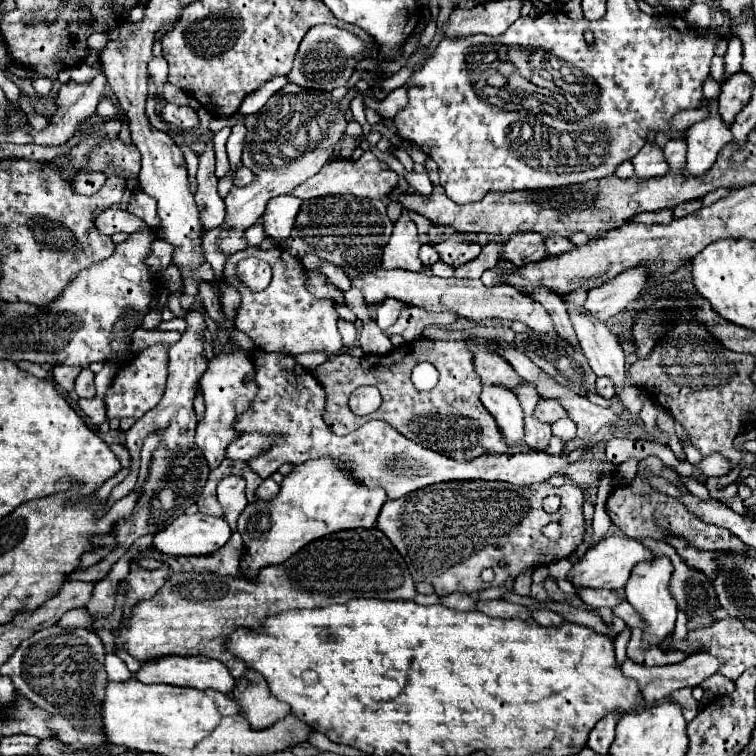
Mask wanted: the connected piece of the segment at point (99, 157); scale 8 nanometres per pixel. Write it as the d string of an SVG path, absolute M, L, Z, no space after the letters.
M105 139L97 151L89 157L91 173L103 175L121 175L125 181L137 179L141 169L141 155L133 143L123 143L121 139Z

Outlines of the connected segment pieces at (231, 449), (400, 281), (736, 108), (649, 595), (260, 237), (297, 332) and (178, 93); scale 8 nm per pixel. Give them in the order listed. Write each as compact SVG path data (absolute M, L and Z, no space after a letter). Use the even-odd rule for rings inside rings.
M245 433L245 435L239 435L233 443L229 443L225 455L233 461L249 461L249 459L257 457L259 453L267 451L273 441L275 441L273 435Z
M377 269L369 272L360 278L352 280L355 287L365 293L365 301L369 305L377 305L385 299L399 299L403 303L415 305L415 307L423 307L427 311L451 311L463 319L481 323L485 319L507 319L507 321L521 321L527 327L535 329L537 333L547 333L553 335L555 327L553 321L549 317L549 313L541 307L541 303L537 303L535 299L531 299L529 295L519 293L515 287L509 285L497 285L497 287L485 287L479 279L441 279L441 277L429 277L427 273L419 271L405 271L405 269Z
M743 71L729 77L723 83L721 95L719 95L719 113L721 113L721 119L725 121L725 125L731 125L735 121L737 113L749 103L753 85L755 85L755 81Z
M653 557L653 563L641 563L633 567L633 575L629 577L629 583L625 585L625 599L637 609L637 613L647 623L643 641L649 645L661 645L675 629L677 603L669 591L671 573L673 573L673 563L669 557Z
M261 217L258 219L255 225L251 226L245 232L245 239L250 246L258 246L267 238L265 231L263 231L263 224L261 223Z
M249 247L245 251L239 251L237 255L231 255L229 261L225 263L225 279L229 285L237 287L243 301L241 307L237 309L235 317L235 327L245 333L257 349L263 351L277 351L277 353L287 353L287 355L301 355L307 351L323 351L327 355L337 355L343 351L343 341L337 331L337 311L331 301L321 301L315 299L307 291L307 273L303 271L303 265L289 255L285 249L271 249L263 251L257 247ZM247 257L257 257L269 263L273 269L273 281L271 285L261 291L253 293L249 287L239 285L237 279L237 263L247 259Z
M167 81L167 83L165 83L165 87L163 87L163 95L165 95L167 103L175 103L175 105L189 105L189 103L187 103L187 95L185 95L179 87L171 85L169 81Z

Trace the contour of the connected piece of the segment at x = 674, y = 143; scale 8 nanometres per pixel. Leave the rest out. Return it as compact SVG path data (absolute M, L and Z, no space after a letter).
M671 139L671 141L667 141L663 151L665 151L665 157L669 161L671 171L679 171L681 167L685 167L685 151L687 151L685 139Z

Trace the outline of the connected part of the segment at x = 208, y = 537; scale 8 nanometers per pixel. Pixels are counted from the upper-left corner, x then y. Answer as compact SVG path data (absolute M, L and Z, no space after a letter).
M179 515L169 527L153 537L153 547L165 555L211 555L221 549L231 537L231 529L225 519L211 515Z

